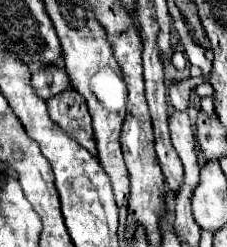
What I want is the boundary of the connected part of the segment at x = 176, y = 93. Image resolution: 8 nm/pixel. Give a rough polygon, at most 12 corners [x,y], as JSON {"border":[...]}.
{"border":[[210,75],[188,77],[169,88],[175,110],[187,112],[189,92]]}

